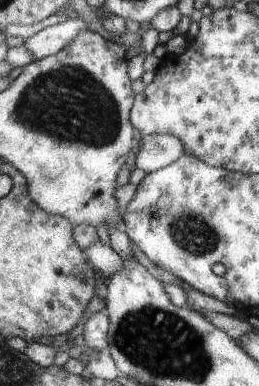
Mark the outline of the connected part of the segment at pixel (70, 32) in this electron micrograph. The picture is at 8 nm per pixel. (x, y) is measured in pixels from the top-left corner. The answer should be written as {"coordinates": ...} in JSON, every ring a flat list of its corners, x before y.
{"coordinates":[[81,17,67,18,32,35,24,44,36,56,36,60,40,60,64,50,78,38,83,29,86,29,86,25]]}

